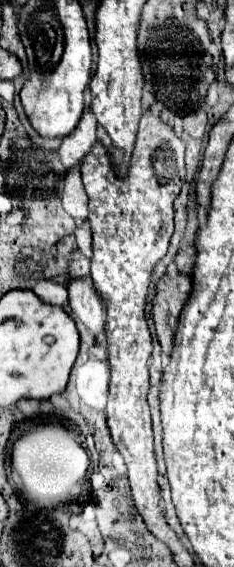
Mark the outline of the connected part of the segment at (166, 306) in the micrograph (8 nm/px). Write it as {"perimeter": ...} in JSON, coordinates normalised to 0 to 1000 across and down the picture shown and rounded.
{"perimeter":[[[765,481],[748,492],[722,492],[705,485],[671,503],[671,524],[654,531],[645,556],[671,580],[671,598],[705,626],[722,626],[739,612],[739,587],[808,513],[816,513],[816,492],[799,481]]]}

